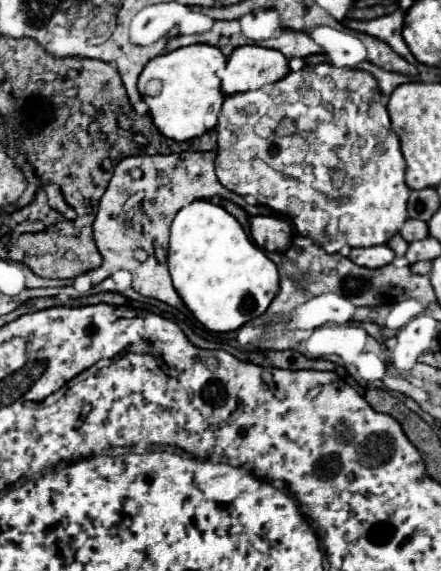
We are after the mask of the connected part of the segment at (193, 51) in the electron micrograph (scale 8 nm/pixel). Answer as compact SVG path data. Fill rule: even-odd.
M194 44L156 56L144 66L138 79L138 90L143 93L142 98L148 104L152 124L158 128L162 136L176 142L184 142L202 136L204 132L216 126L218 112L224 102L222 78L226 74L228 60L230 56L228 58L224 56L216 46ZM148 80L162 80L162 94L158 94L156 98L146 96L145 88Z

